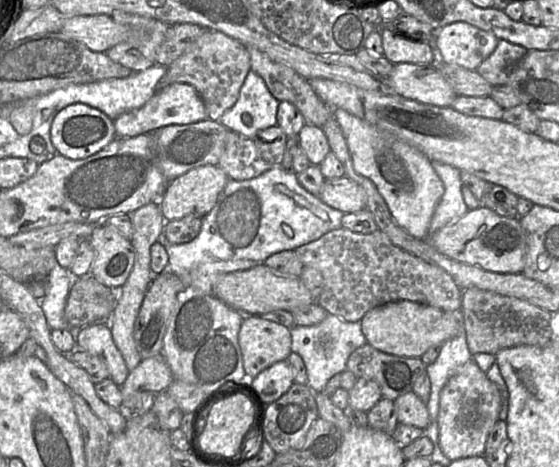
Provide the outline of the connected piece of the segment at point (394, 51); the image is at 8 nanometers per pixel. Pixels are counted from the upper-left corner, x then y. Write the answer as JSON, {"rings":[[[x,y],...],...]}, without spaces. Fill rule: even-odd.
{"rings":[[[382,28],[384,56],[393,64],[407,62],[417,64],[433,63],[433,53],[426,41],[410,40],[399,29]]]}

